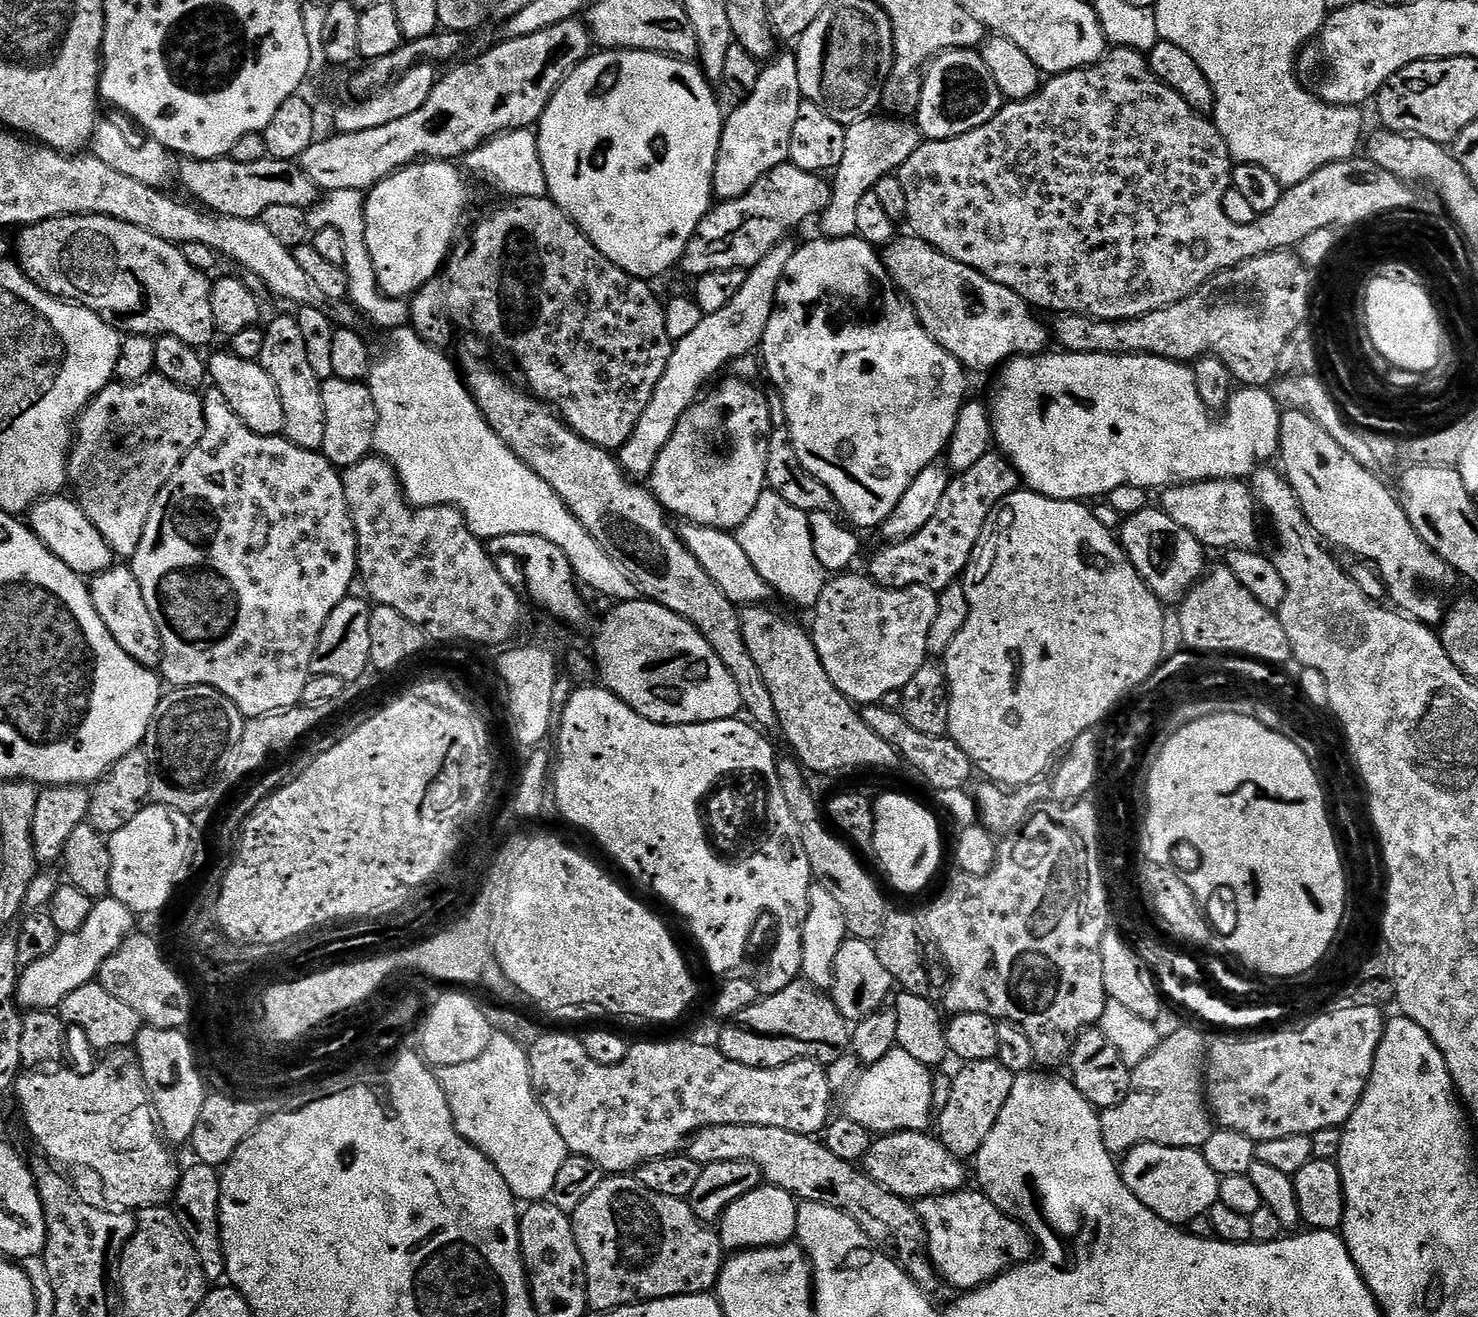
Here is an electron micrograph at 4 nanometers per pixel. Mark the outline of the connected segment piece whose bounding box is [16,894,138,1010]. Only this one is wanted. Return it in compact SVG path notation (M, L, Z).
M111 894L95 901L90 910L90 918L82 922L82 930L77 932L65 932L61 935L58 946L46 954L46 958L41 958L39 962L34 962L29 968L23 969L20 980L16 983L16 1003L24 1010L56 1010L60 1003L66 998L66 994L74 994L78 986L86 986L93 983L100 975L100 968L117 952L129 936L133 935L132 928L138 923L137 917L122 902L118 902Z

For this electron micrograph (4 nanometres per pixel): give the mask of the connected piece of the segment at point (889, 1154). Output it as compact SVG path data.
M927 1131L917 1132L893 1132L889 1135L881 1135L873 1139L868 1153L862 1161L863 1171L868 1173L874 1182L878 1182L886 1190L898 1194L909 1202L925 1200L927 1196L939 1196L945 1192L959 1192L965 1187L964 1168L965 1165L956 1156L942 1146L942 1142L935 1135L928 1136Z

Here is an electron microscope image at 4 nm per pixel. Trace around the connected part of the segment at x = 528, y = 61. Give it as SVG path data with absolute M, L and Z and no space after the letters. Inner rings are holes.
M580 18L558 22L558 26L546 26L546 30L538 30L538 34L526 34L526 38L504 38L501 41L501 44L494 45L489 52L482 53L481 56L456 67L445 77L443 75L437 79L436 86L430 92L422 110L414 110L414 114L406 114L406 118L386 122L386 126L332 134L330 138L313 141L298 159L301 168L321 191L368 192L380 181L414 163L423 160L454 162L457 161L456 158L463 159L483 142L503 132L531 129L539 121L561 82L583 60L588 59L594 48L587 25Z

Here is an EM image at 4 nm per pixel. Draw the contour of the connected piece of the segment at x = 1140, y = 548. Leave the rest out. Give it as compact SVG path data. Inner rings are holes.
M1149 506L1138 510L1138 514L1123 517L1118 539L1134 570L1138 570L1142 582L1146 582L1148 589L1165 606L1179 605L1190 589L1204 579L1209 567L1204 557L1204 545L1194 538L1194 534L1190 534L1190 530L1178 526L1178 522L1174 522L1174 518L1170 518L1170 514L1166 514L1159 506Z

